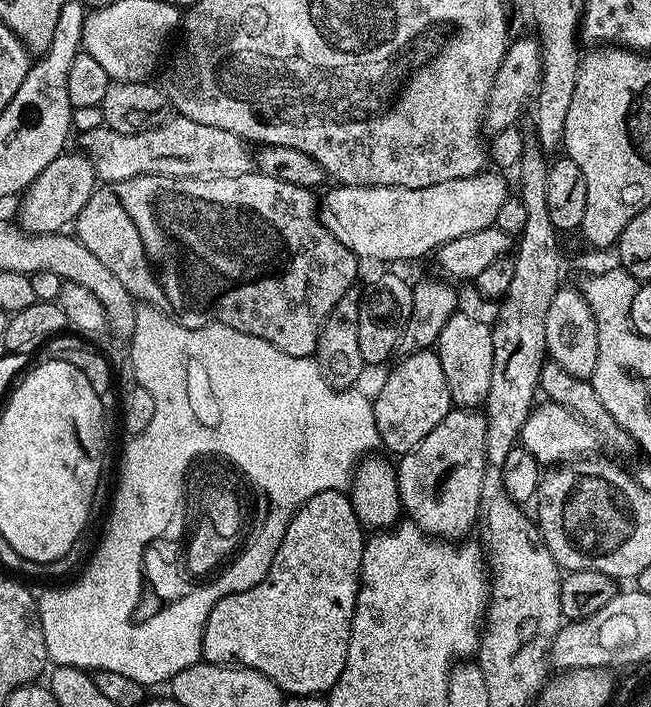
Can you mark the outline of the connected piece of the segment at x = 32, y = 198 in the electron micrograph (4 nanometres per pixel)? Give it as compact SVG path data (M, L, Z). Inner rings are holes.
M65 151L64 155L54 158L38 178L28 188L24 189L19 197L20 217L18 223L26 232L33 234L46 234L58 232L68 227L75 221L76 216L90 202L90 198L98 187L98 177L92 163L83 151Z

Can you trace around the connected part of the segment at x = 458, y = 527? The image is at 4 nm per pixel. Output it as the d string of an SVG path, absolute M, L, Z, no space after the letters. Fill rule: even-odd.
M453 410L422 438L422 442L414 450L403 453L399 457L400 464L396 468L396 481L400 491L400 506L407 519L417 524L421 530L433 538L443 538L460 542L472 527L477 527L480 516L480 499L482 498L482 482L488 472L488 454L486 452L486 434L488 417L480 410Z

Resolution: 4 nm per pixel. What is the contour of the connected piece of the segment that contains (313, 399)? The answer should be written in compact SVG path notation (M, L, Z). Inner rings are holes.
M137 303L134 330L130 337L132 343L132 372L136 375L135 383L139 387L150 390L154 397L156 409L150 426L141 436L133 436L124 448L124 461L120 464L120 485L116 488L116 497L112 500L112 513L108 516L108 524L102 542L92 556L92 565L81 574L80 580L73 582L69 588L52 588L49 592L39 593L36 605L40 611L42 622L42 638L46 638L48 659L56 666L83 668L89 674L97 672L113 672L125 678L134 678L134 682L145 686L151 684L167 685L186 666L201 663L202 638L206 618L210 618L210 610L218 601L235 592L250 590L258 586L268 577L270 566L278 554L278 546L282 546L282 538L294 518L294 514L314 494L322 494L326 490L335 492L347 489L356 475L358 465L369 454L381 447L380 431L376 415L372 409L373 401L368 400L356 388L335 389L324 375L324 369L315 359L303 356L294 358L278 346L266 342L262 338L254 338L254 334L246 334L242 330L234 330L225 324L208 324L205 328L187 328L166 315L153 304ZM192 456L212 456L212 460L232 460L232 464L240 464L256 484L264 484L268 492L272 492L272 512L268 512L268 524L264 524L264 532L260 536L208 536L204 540L204 548L212 548L212 552L204 552L208 556L208 564L196 564L196 536L172 536L172 520L176 520L176 512L180 512L180 480L184 480L184 468L188 468L188 460Z

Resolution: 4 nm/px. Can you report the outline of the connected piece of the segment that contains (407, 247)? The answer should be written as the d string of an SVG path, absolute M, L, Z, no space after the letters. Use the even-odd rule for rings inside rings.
M496 170L470 178L454 178L454 182L438 182L438 186L425 188L399 188L398 186L332 186L323 193L318 204L320 222L334 234L361 261L364 260L416 260L419 256L435 253L446 242L493 227L498 212L510 199L508 184Z

